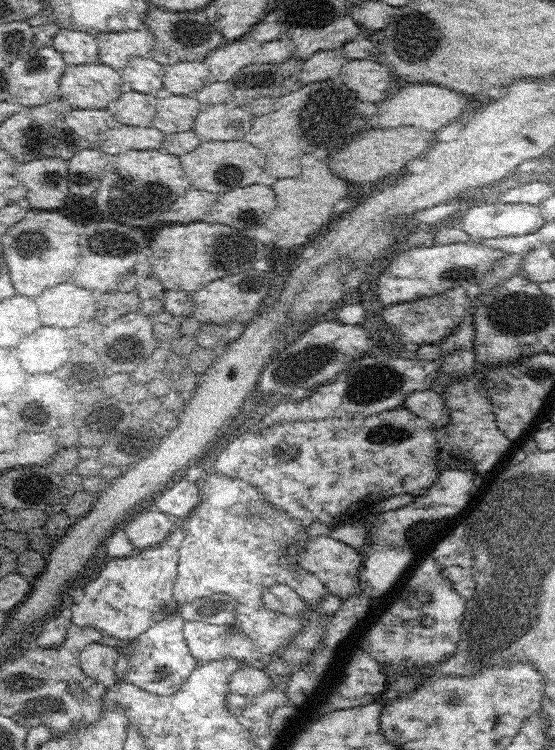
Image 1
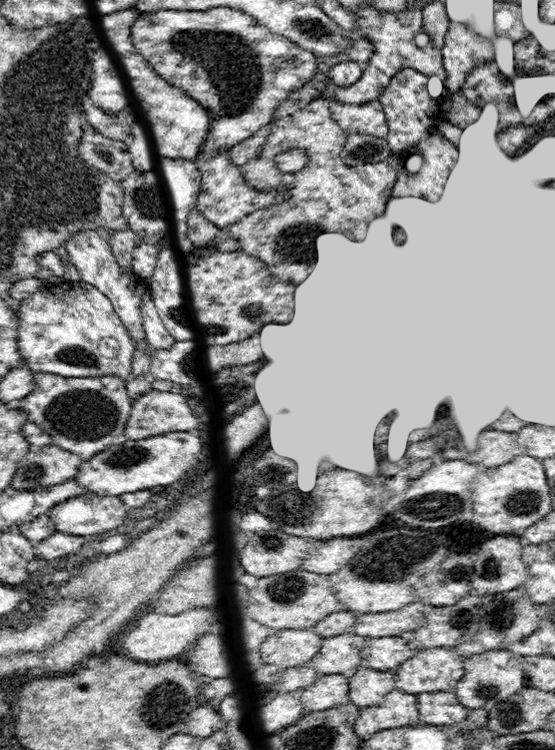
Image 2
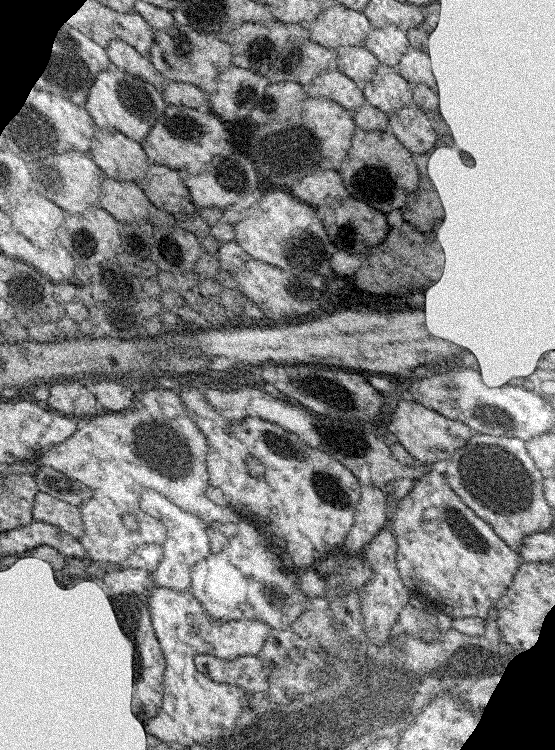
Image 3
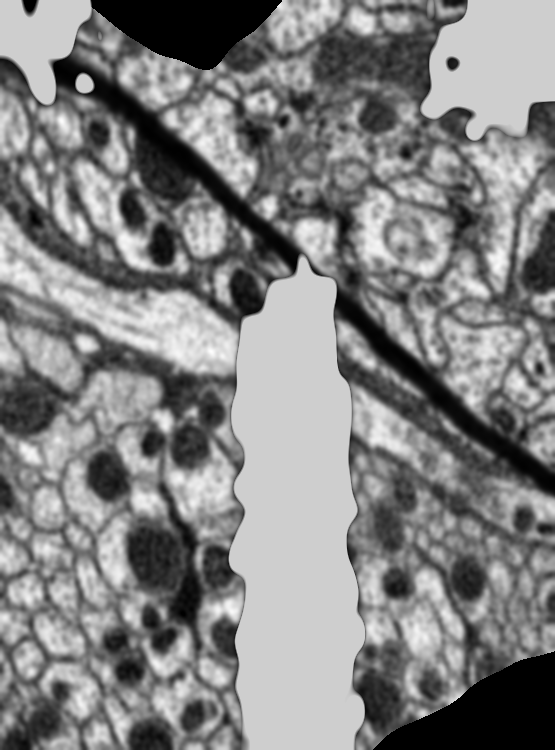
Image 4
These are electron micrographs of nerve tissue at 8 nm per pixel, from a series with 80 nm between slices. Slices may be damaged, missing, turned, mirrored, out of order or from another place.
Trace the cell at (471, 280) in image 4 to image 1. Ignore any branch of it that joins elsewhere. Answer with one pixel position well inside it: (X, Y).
(335, 565)

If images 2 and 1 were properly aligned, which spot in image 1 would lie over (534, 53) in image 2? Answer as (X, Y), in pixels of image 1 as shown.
(34, 724)

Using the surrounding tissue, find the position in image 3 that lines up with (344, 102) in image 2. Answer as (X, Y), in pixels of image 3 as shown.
(66, 539)

